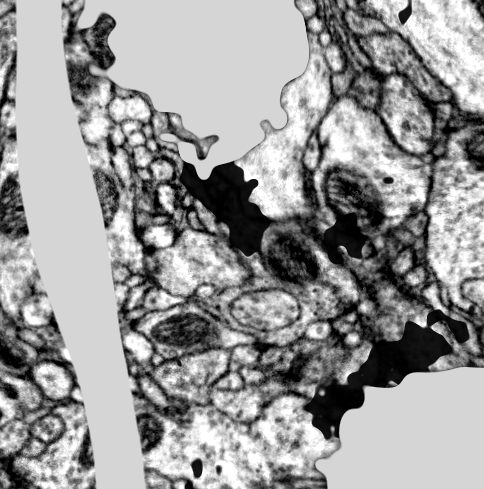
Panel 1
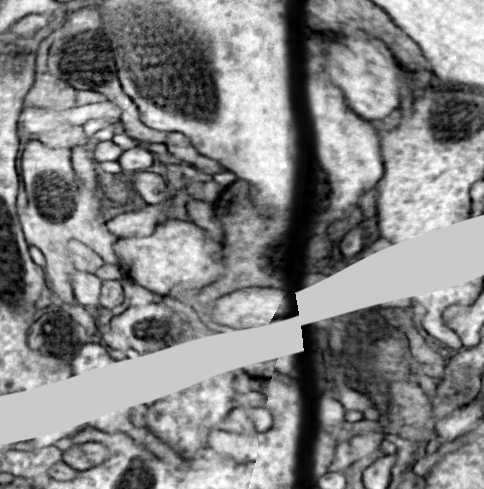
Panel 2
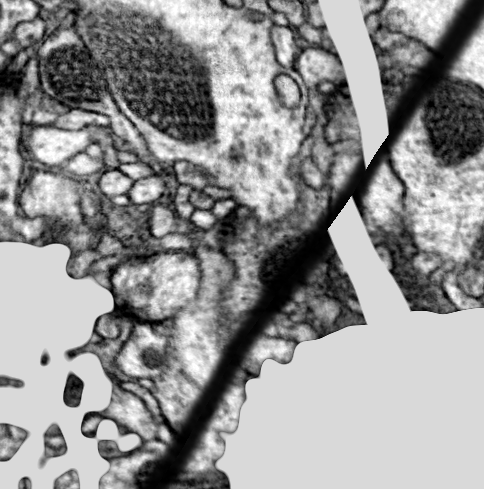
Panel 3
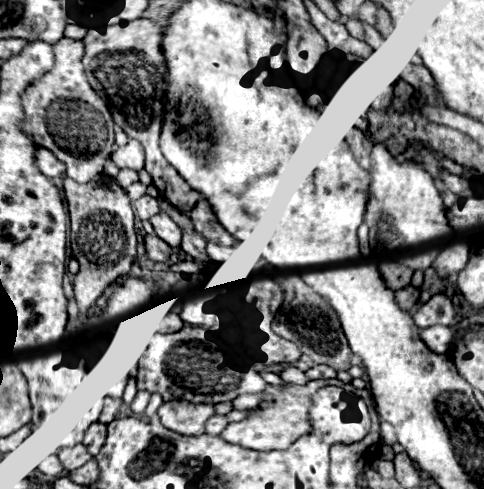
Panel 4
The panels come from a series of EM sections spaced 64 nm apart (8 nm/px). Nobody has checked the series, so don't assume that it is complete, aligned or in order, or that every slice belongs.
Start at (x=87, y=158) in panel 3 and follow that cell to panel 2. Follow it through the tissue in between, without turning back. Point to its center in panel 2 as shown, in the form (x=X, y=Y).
(x=66, y=138)

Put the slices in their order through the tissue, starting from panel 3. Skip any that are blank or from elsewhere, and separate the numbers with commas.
3, 2, 1, 4

